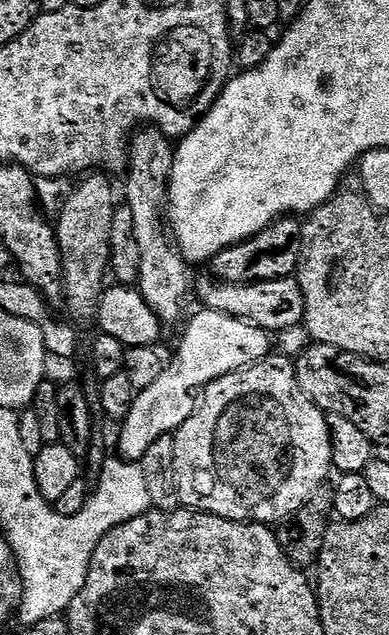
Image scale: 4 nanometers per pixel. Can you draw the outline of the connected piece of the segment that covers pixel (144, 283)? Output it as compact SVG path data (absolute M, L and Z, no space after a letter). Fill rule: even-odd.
M143 126L136 133L133 132L128 145L128 170L125 174L125 196L124 201L129 206L133 215L133 230L136 231L137 247L140 249L141 270L139 271L139 282L137 289L144 296L150 308L158 316L162 325L175 324L184 319L183 314L193 304L193 293L195 290L194 269L184 259L178 247L173 245L170 233L165 221L167 205L167 188L170 184L172 166L175 161L174 145L169 143L168 137L159 128L154 126Z

